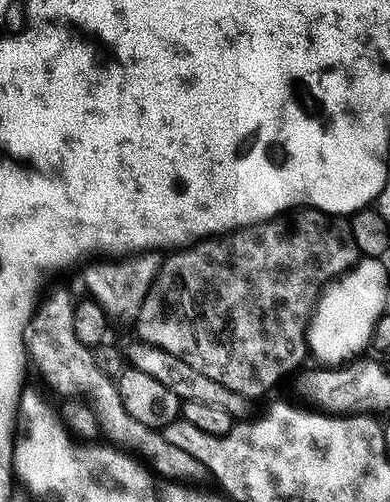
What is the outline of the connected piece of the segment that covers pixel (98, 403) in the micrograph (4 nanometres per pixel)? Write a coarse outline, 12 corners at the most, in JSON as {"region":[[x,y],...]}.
{"region":[[53,291],[25,326],[28,358],[61,397],[92,402],[100,434],[158,476],[207,472],[123,409],[116,382],[75,337],[71,292]]}

